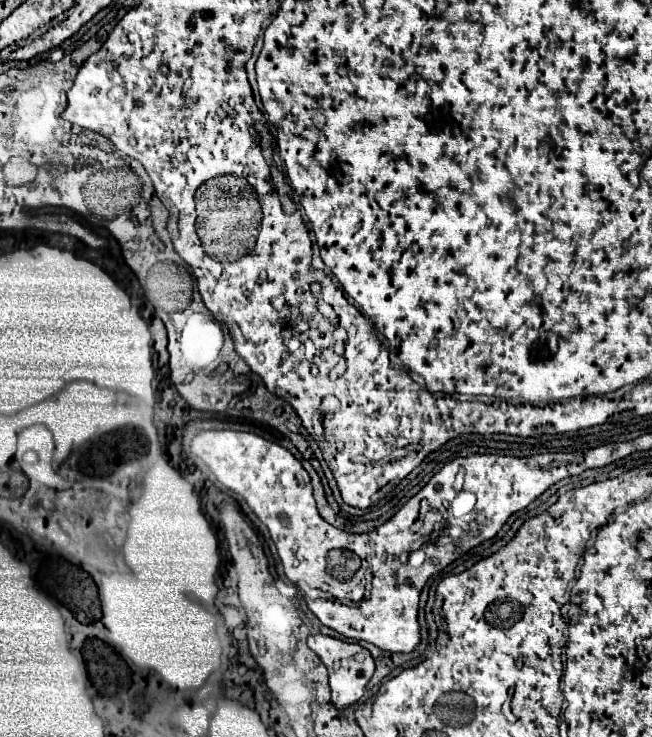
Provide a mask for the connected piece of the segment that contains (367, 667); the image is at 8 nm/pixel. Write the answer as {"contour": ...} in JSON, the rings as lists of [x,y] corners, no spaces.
{"contour":[[[324,634],[308,636],[308,646],[318,654],[318,658],[322,660],[322,664],[328,670],[332,702],[336,704],[336,708],[346,708],[346,706],[352,706],[354,702],[358,702],[364,694],[368,680],[374,674],[374,660],[372,660],[370,652],[356,642],[344,642],[344,640],[332,638],[332,636],[324,636]]]}

